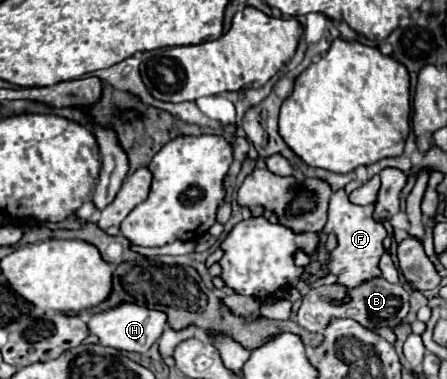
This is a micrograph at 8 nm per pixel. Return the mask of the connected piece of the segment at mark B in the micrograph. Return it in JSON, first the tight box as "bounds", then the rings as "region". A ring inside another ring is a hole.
{"bounds":[295,277,411,333],"region":[[[373,277],[369,281],[363,281],[361,285],[357,285],[353,289],[347,289],[345,285],[339,285],[339,283],[321,285],[321,287],[311,289],[303,297],[303,303],[297,311],[295,321],[307,331],[323,333],[333,319],[345,319],[347,317],[347,319],[357,321],[365,329],[377,333],[379,327],[395,329],[395,327],[401,327],[405,323],[407,313],[409,313],[409,297],[411,297],[411,293],[401,283],[389,283],[383,277]]]}

